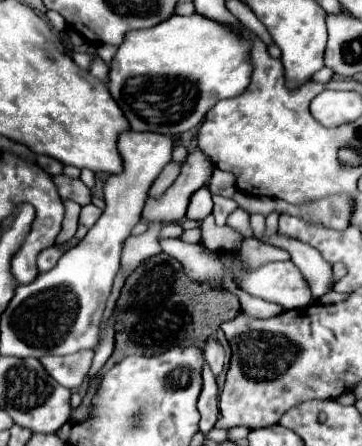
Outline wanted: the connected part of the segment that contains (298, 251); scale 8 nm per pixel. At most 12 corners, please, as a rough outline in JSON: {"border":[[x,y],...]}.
{"border":[[289,237],[271,245],[289,251],[315,299],[333,291],[331,265],[317,249]]}

